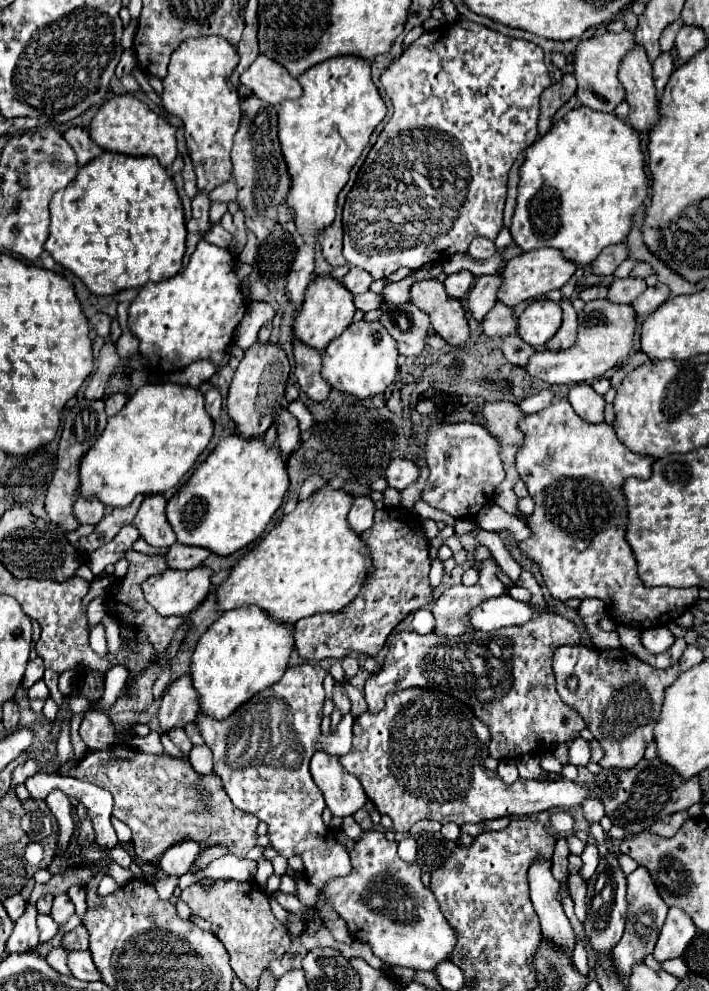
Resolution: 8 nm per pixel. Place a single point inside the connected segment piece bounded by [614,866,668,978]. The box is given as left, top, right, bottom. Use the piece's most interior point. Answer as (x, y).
(646, 913)

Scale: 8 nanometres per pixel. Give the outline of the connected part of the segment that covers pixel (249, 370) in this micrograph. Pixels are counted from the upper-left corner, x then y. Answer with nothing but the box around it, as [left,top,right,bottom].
[226,340,290,436]

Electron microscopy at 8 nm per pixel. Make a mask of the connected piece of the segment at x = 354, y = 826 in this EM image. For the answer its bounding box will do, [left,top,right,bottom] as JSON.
[342,816,364,840]

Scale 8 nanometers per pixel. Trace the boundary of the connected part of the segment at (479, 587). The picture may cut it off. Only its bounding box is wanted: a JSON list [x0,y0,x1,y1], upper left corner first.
[432,556,506,638]

